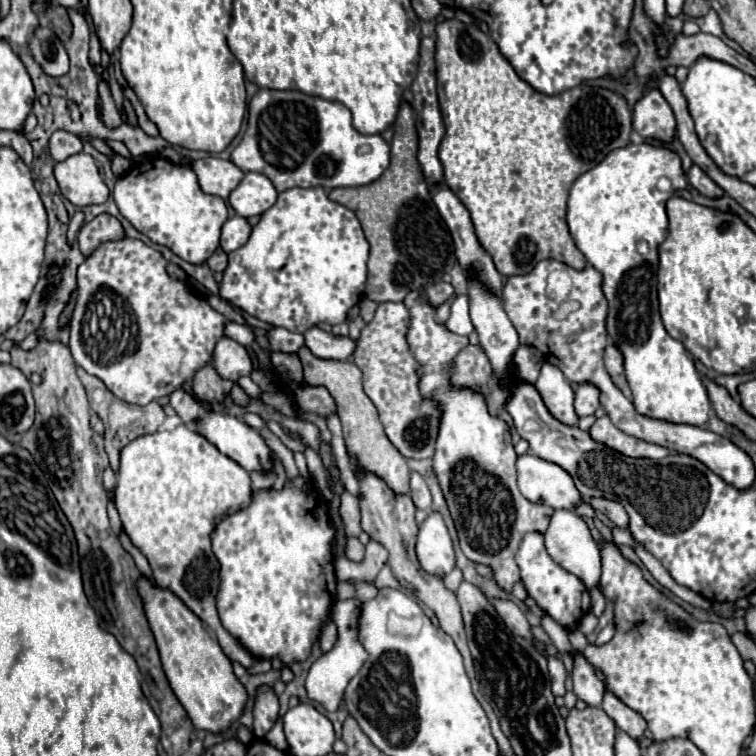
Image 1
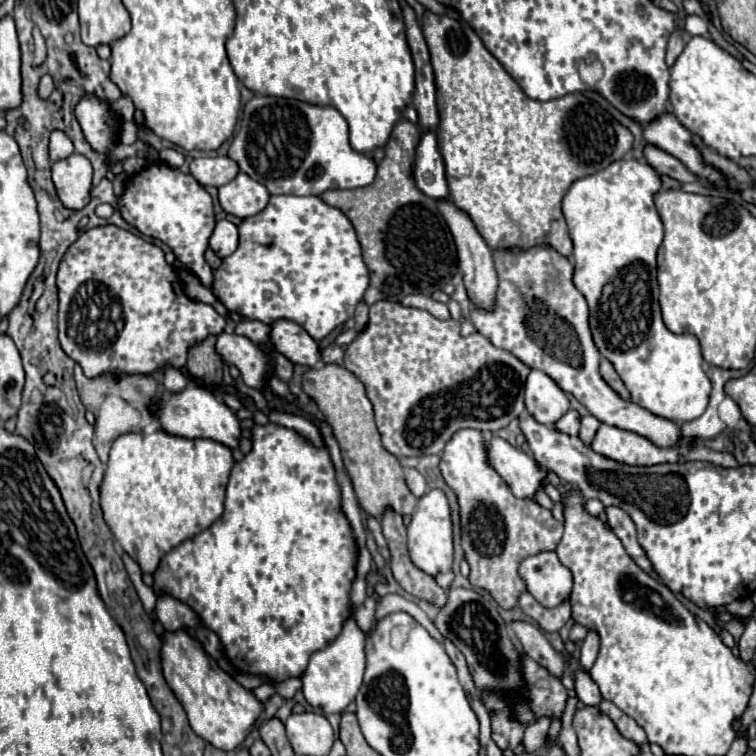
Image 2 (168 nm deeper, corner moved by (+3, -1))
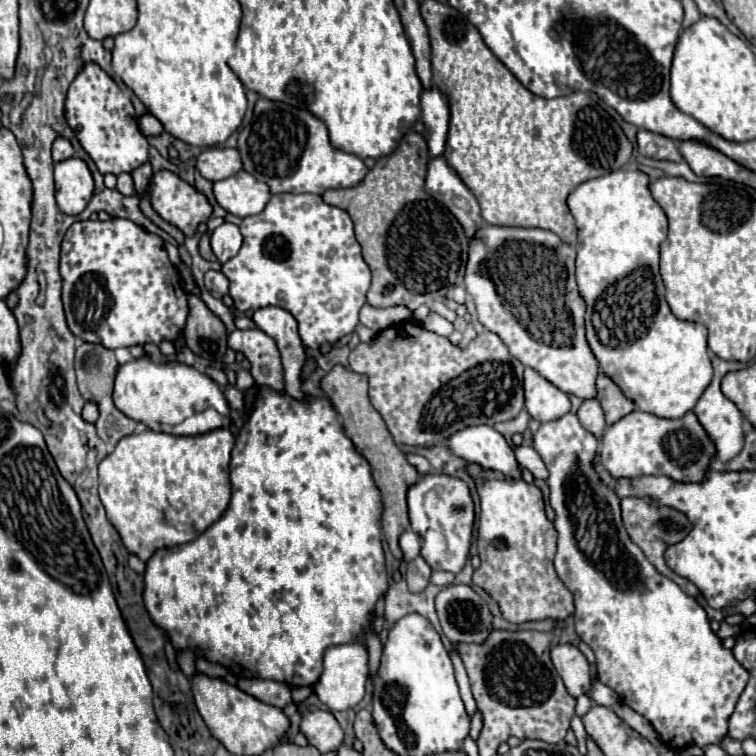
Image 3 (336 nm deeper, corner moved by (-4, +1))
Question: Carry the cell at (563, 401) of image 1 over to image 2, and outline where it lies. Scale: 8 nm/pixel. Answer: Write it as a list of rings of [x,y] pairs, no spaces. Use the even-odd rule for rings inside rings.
[[[533,369],[525,381],[525,409],[543,425],[553,425],[569,409],[567,395],[543,371]]]

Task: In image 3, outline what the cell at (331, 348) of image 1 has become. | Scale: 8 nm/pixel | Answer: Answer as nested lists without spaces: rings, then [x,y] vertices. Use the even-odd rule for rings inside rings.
[[[262,307],[254,311],[252,319],[258,325],[258,329],[262,329],[266,335],[270,335],[276,341],[280,349],[286,393],[296,401],[306,399],[306,395],[298,385],[300,371],[306,363],[306,347],[298,337],[298,321],[294,321],[294,315],[280,307]]]

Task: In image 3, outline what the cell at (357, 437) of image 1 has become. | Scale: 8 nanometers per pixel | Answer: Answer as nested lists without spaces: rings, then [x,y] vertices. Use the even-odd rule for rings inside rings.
[[[334,365],[334,369],[330,373],[326,373],[320,381],[322,391],[326,393],[326,397],[330,399],[332,407],[338,411],[338,415],[342,417],[342,427],[346,437],[354,443],[356,451],[370,463],[372,467],[372,477],[380,489],[382,495],[382,503],[384,503],[384,511],[380,517],[380,525],[384,531],[384,537],[390,545],[390,551],[396,559],[404,559],[402,549],[398,545],[400,535],[410,527],[410,519],[408,519],[408,505],[406,505],[406,493],[410,489],[410,485],[414,485],[414,481],[418,481],[418,471],[406,461],[404,453],[400,451],[400,447],[394,443],[394,439],[390,437],[390,431],[386,429],[386,423],[382,421],[382,417],[378,417],[378,411],[370,405],[370,397],[368,397],[368,379],[366,375],[354,373],[342,365]]]

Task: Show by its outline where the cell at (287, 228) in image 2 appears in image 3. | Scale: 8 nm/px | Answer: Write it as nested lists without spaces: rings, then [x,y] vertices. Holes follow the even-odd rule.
[[[312,193],[272,195],[262,213],[242,219],[240,233],[244,237],[242,249],[236,257],[222,265],[222,273],[230,279],[230,297],[240,313],[268,305],[290,311],[298,321],[302,343],[308,349],[320,349],[324,343],[336,343],[356,329],[358,311],[366,303],[370,287],[370,269],[362,257],[360,243],[356,241],[354,223],[344,209],[328,205],[320,195]]]

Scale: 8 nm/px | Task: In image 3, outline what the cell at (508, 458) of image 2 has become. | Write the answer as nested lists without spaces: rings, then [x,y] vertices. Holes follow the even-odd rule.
[[[490,425],[466,427],[446,441],[448,449],[468,463],[500,471],[504,477],[522,479],[514,447]]]

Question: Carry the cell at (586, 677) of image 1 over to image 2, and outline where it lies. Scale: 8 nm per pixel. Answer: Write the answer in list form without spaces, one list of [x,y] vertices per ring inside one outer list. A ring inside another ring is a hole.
[[[579,671],[575,675],[575,693],[585,705],[599,705],[601,703],[601,693],[597,683],[589,677],[589,673]]]

